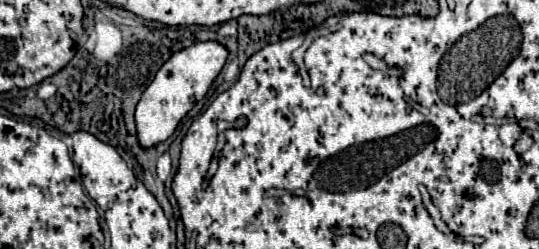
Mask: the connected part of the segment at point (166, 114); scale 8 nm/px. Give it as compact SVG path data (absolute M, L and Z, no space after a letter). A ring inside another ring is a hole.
M196 42L172 54L172 58L156 72L156 78L144 90L136 106L136 132L142 148L148 150L168 140L174 134L180 120L192 110L192 106L198 100L206 96L214 78L220 74L226 58L228 58L228 50L218 42Z

